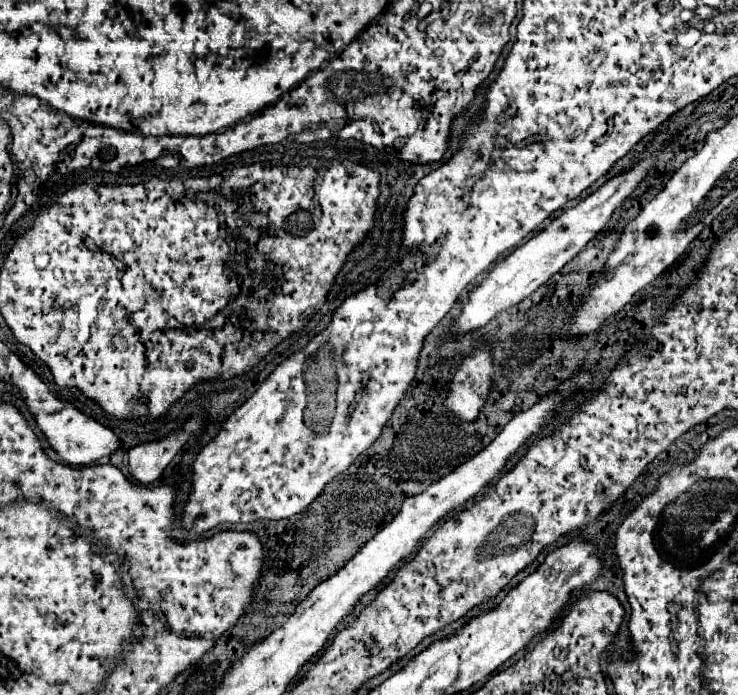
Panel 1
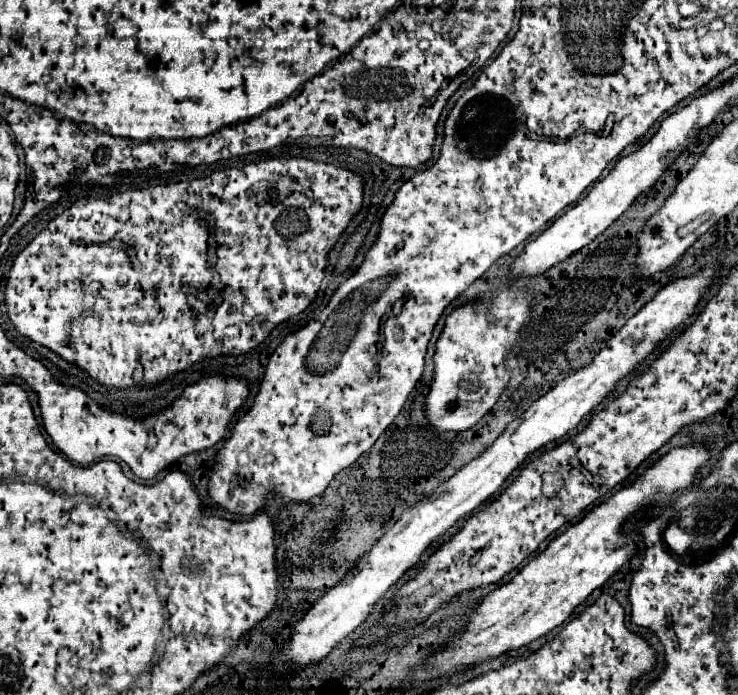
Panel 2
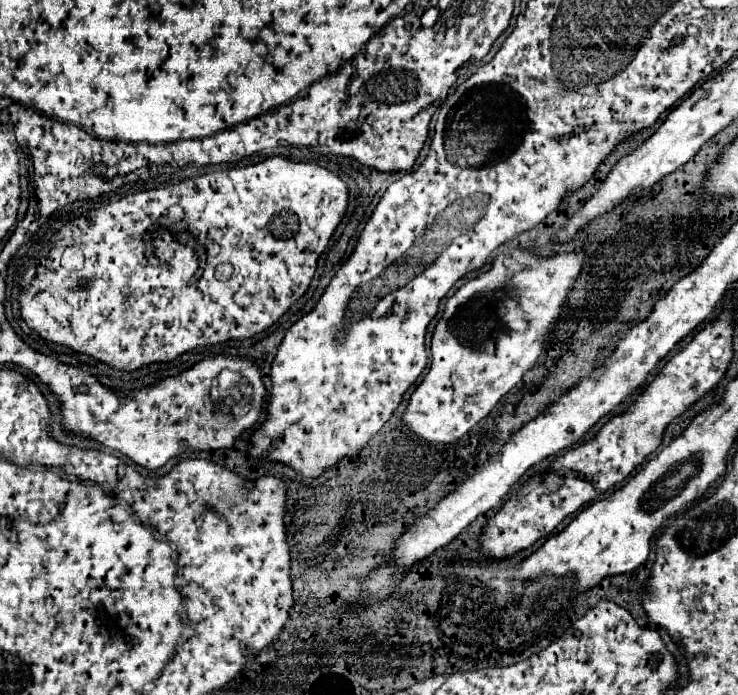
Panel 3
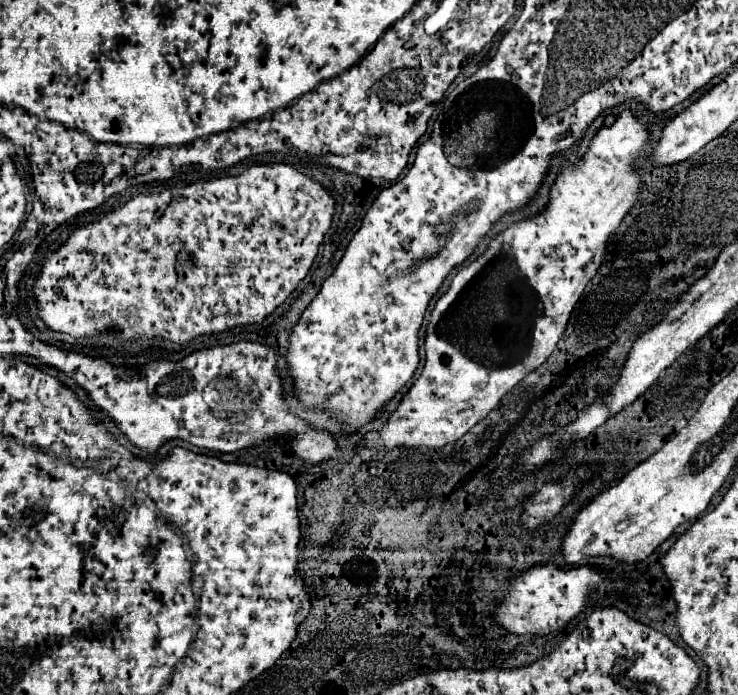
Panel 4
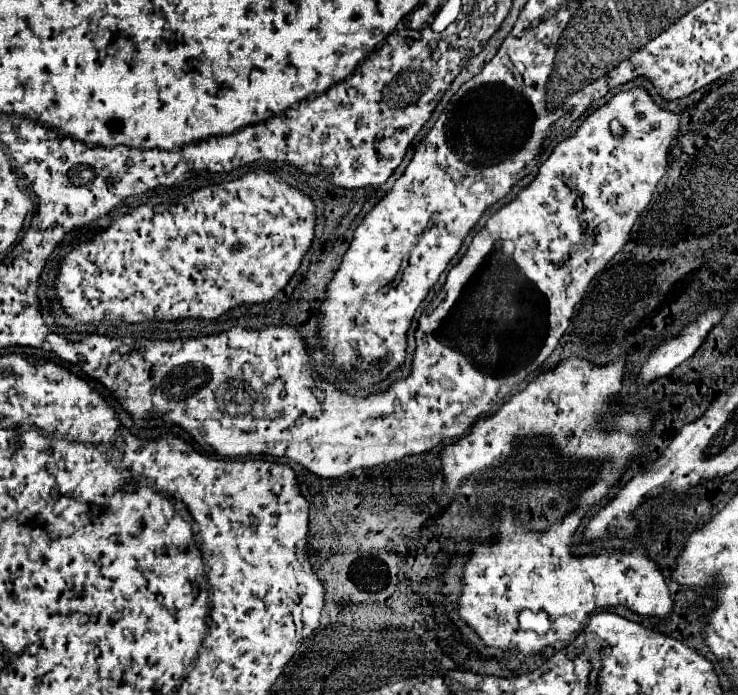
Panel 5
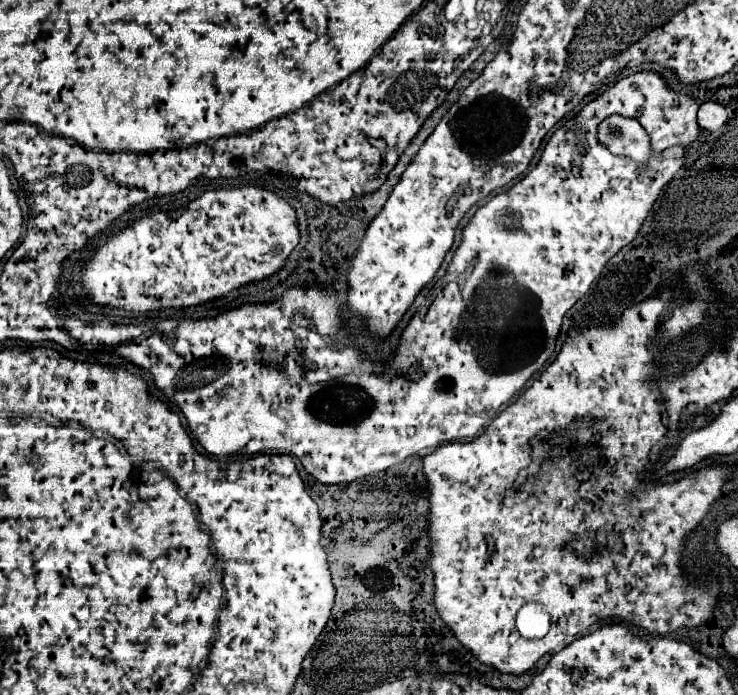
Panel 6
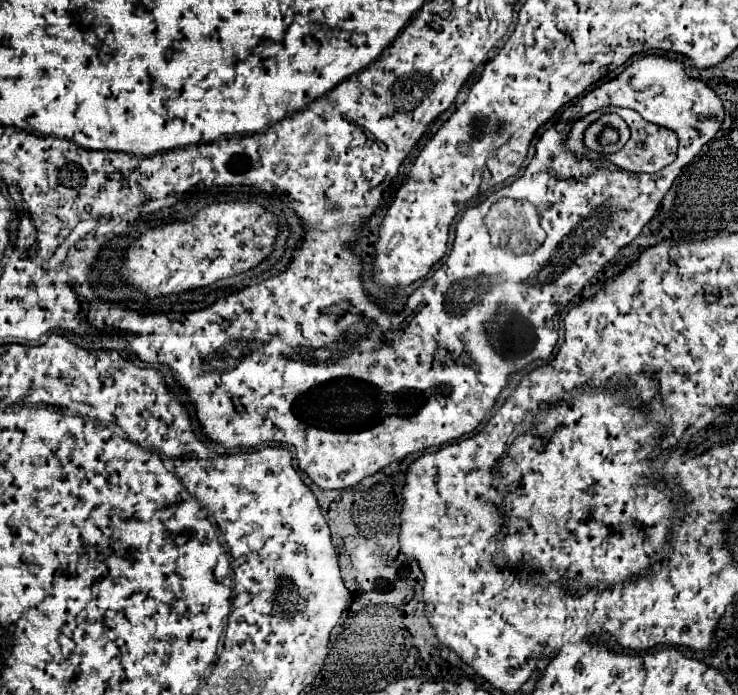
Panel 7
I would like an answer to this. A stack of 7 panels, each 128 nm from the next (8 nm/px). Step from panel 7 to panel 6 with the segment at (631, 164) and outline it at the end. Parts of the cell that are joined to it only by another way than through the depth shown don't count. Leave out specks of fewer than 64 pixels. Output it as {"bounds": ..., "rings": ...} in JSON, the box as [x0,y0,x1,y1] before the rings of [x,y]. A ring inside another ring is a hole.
{"bounds":[598,114,652,162],"rings":[[[612,114],[604,118],[604,122],[600,122],[598,140],[614,156],[626,156],[630,160],[640,160],[640,162],[648,162],[652,158],[652,144],[638,120]],[[616,126],[622,130],[620,138],[610,136],[610,132],[616,130]]]}

